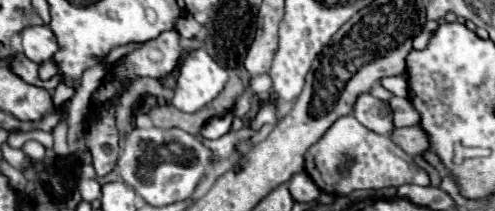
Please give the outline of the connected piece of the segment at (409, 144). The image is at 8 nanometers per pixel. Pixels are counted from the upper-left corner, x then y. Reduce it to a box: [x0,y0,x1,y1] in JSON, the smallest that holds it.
[388,127,428,155]

